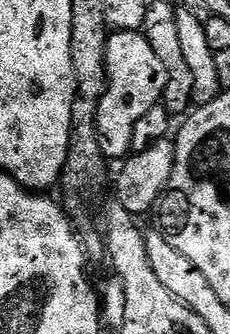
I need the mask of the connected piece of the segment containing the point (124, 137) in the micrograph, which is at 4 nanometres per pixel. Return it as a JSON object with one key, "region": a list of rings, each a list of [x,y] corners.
{"region":[[[113,31],[106,46],[106,66],[108,83],[96,115],[96,132],[100,135],[105,158],[120,162],[132,152],[134,126],[138,126],[138,118],[163,101],[164,92],[168,89],[168,71],[162,58],[154,54],[154,46],[150,46],[143,31]]]}

